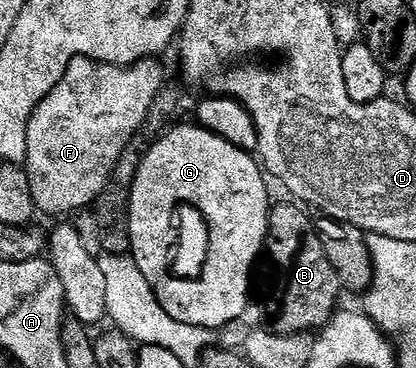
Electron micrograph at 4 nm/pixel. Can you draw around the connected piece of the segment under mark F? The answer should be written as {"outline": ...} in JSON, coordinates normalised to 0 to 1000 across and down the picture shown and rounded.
{"outline":[[[190,149],[185,160],[173,160],[159,188],[159,198],[139,220],[139,231],[127,247],[77,299],[77,315],[67,332],[67,427],[63,435],[63,462],[72,481],[72,514],[77,516],[77,543],[87,549],[89,576],[115,584],[144,584],[135,590],[163,590],[175,579],[190,579],[219,565],[231,549],[231,538],[255,514],[255,503],[269,489],[269,467],[276,465],[303,394],[332,364],[337,345],[351,329],[351,307],[361,285],[370,285],[370,264],[399,234],[394,193],[382,182],[373,158],[339,160],[334,171],[320,171],[315,182],[276,182],[262,171],[233,171],[228,160],[212,160],[204,149]]]}

